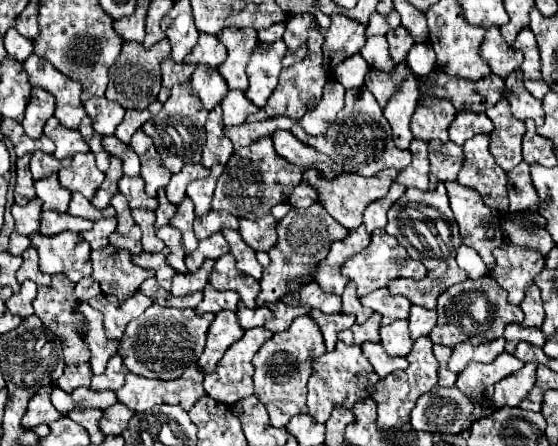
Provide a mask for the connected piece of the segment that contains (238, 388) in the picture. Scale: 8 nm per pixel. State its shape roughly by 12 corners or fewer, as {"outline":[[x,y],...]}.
{"outline":[[263,327],[225,351],[205,375],[207,395],[233,405],[253,395],[251,359],[273,333]]}

